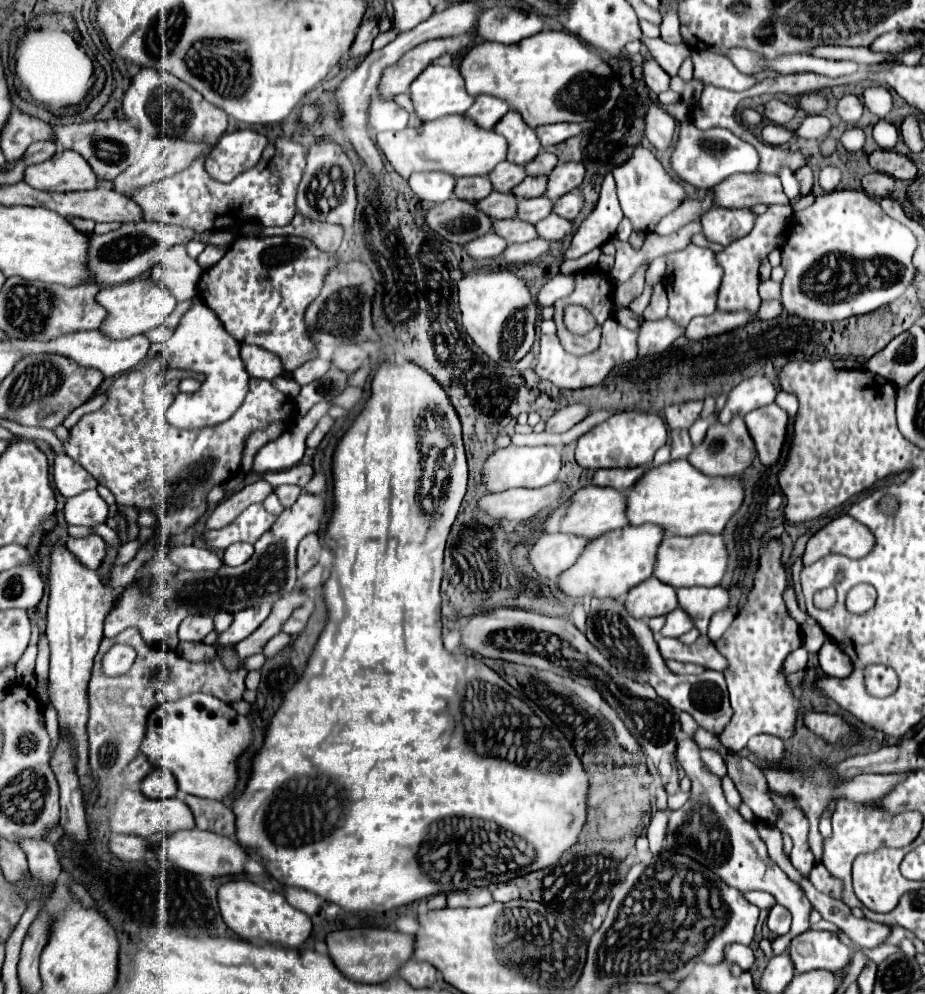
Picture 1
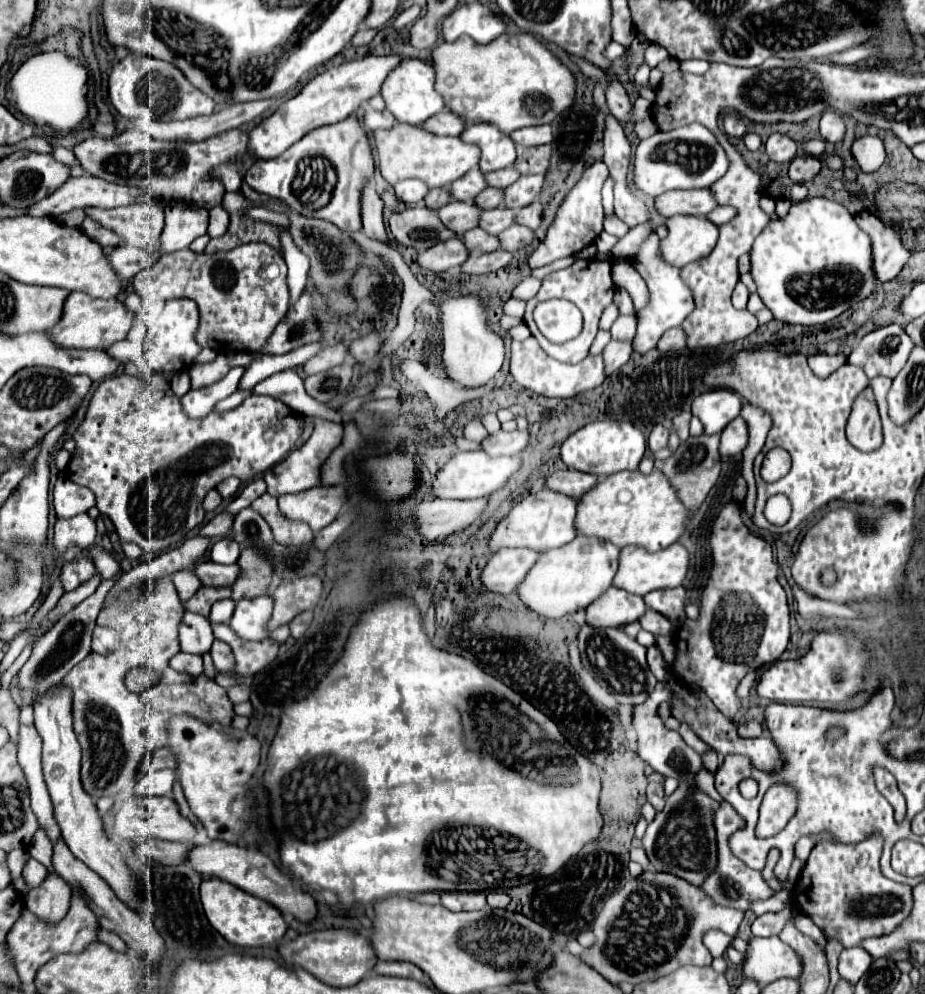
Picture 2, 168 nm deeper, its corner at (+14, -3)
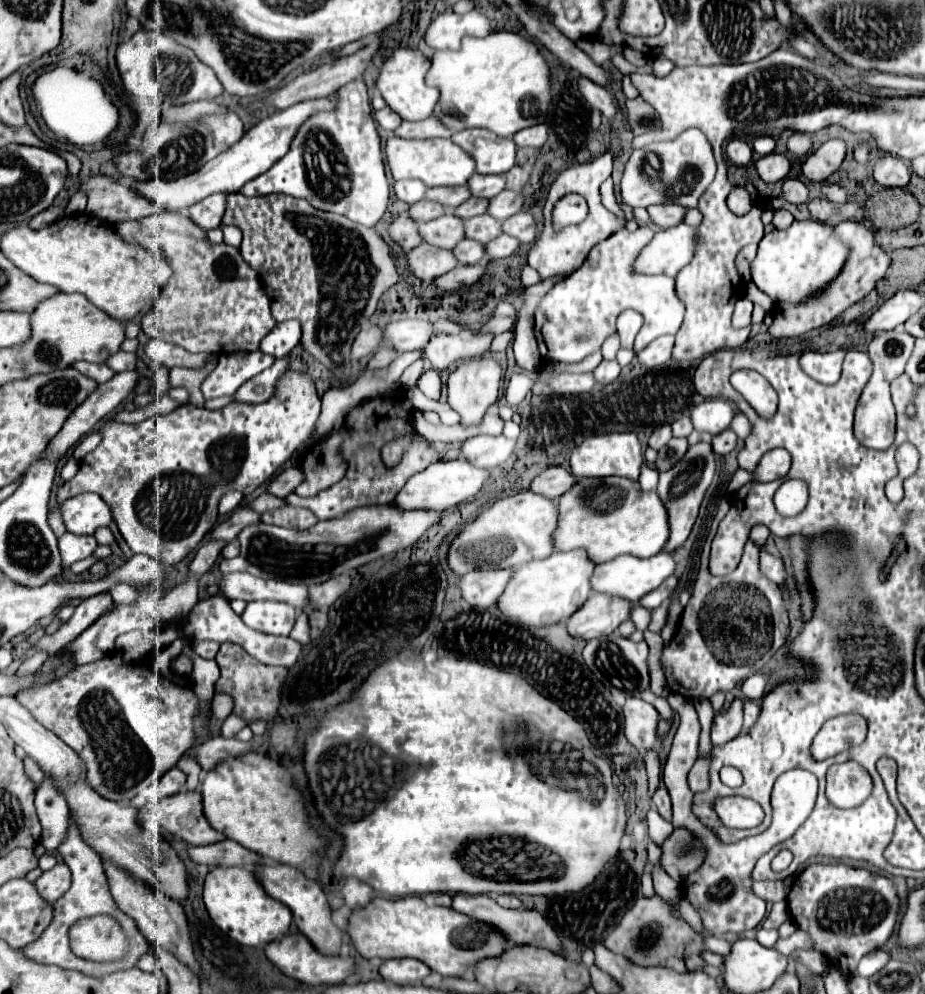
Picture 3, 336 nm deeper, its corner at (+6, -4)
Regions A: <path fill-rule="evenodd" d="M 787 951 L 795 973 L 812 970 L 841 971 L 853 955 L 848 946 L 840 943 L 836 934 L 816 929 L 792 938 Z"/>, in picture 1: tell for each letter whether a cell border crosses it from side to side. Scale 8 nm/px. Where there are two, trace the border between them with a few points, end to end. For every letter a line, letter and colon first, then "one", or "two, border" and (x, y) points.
A: one

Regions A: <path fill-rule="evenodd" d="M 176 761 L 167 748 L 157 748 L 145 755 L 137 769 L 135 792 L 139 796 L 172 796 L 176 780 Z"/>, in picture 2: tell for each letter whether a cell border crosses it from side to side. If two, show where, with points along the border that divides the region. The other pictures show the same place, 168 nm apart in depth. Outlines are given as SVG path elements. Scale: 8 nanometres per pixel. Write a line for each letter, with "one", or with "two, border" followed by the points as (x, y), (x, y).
A: two, border (174, 769), (164, 767), (153, 770), (144, 774), (138, 780)

